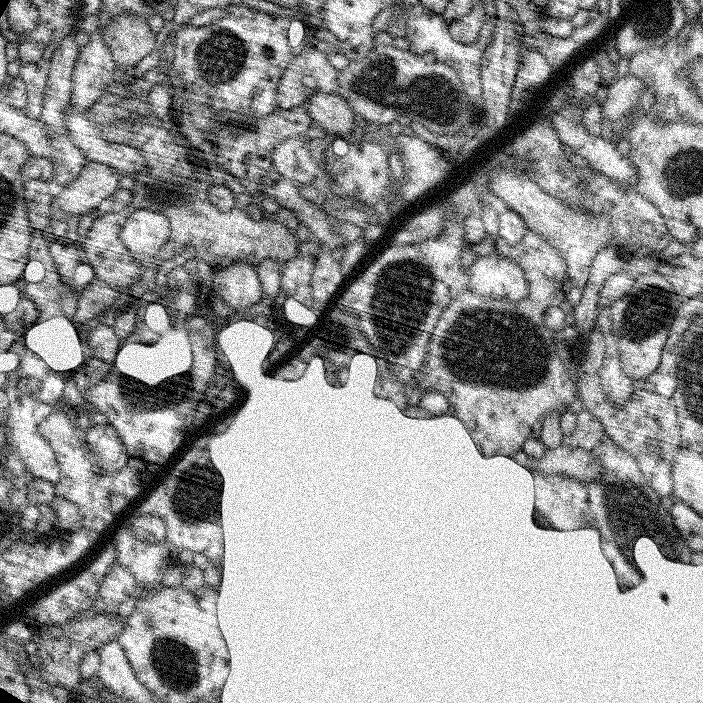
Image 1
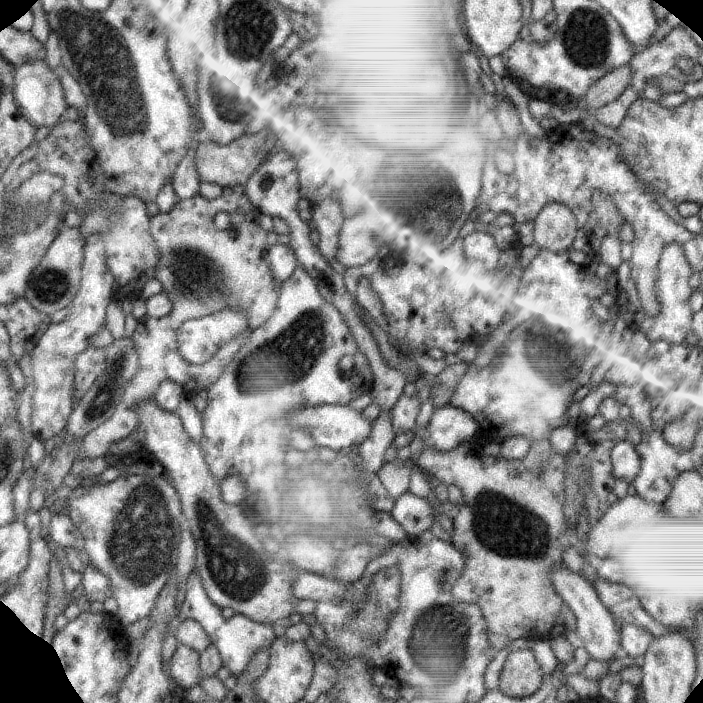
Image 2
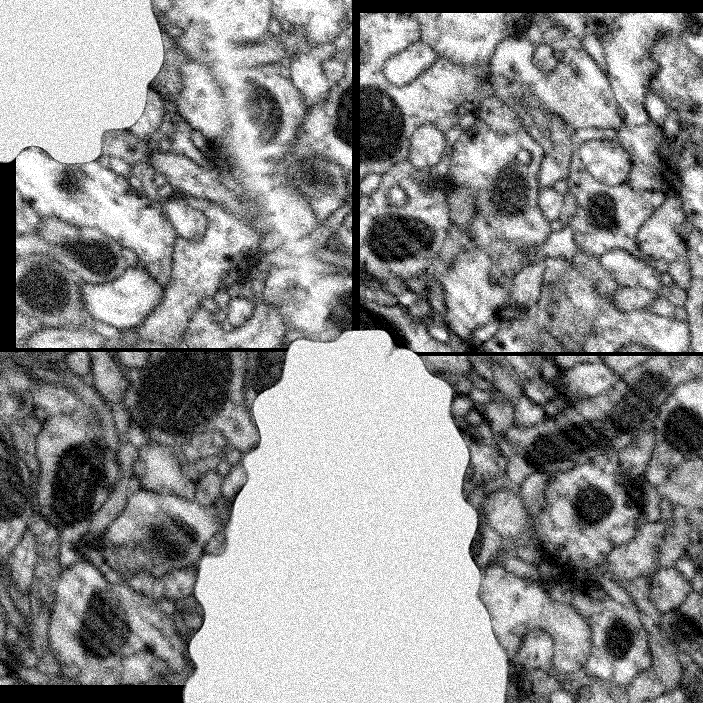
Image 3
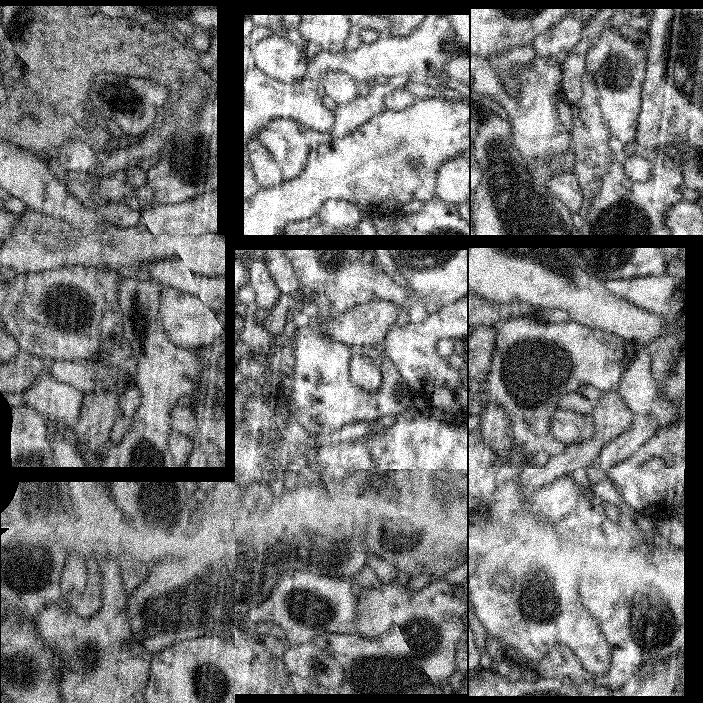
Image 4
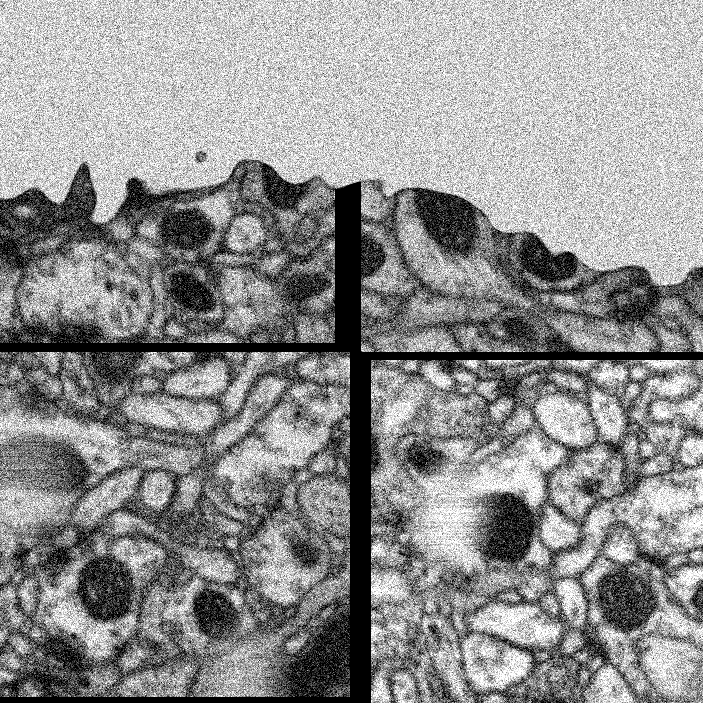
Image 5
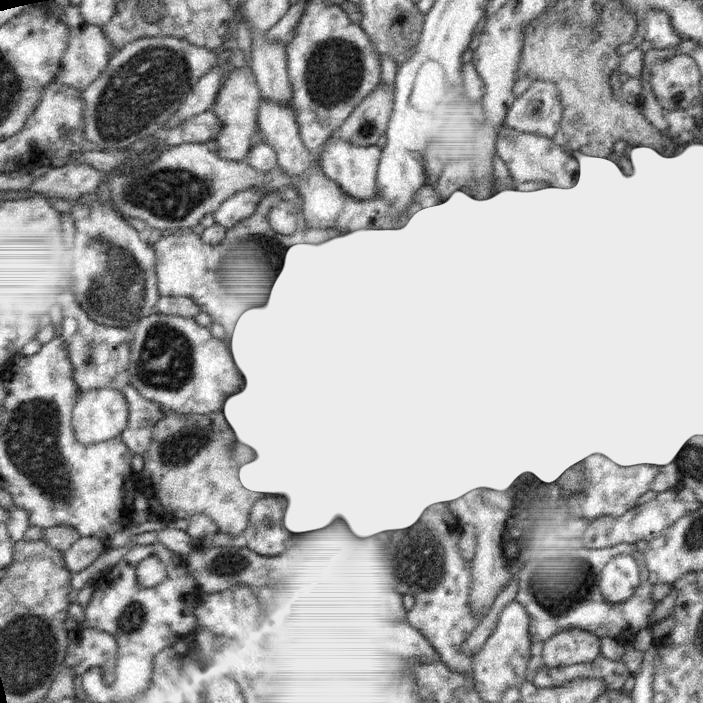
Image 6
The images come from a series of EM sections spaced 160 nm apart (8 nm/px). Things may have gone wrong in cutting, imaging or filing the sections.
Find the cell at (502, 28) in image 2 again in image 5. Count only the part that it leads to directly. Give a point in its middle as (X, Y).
(568, 420)

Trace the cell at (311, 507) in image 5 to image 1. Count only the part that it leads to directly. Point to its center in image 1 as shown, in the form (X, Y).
(129, 38)

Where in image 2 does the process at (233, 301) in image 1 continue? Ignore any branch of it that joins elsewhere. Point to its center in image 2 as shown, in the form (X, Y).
(448, 426)

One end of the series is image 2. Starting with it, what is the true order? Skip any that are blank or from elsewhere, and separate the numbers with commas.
2, 1, 3, 6, 4, 5

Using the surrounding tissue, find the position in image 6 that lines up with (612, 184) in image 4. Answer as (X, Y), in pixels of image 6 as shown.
(598, 555)

